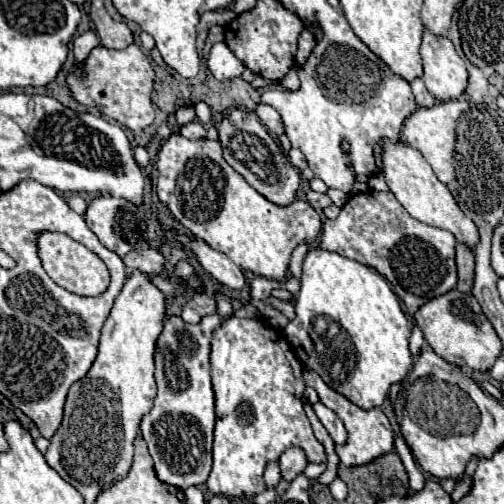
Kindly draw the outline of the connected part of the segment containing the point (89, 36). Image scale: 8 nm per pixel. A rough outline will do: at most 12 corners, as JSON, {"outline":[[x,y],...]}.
{"outline":[[94,31],[74,39],[72,53],[82,61],[100,45]]}

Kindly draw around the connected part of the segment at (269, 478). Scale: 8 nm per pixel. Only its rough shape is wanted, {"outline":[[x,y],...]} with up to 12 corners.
{"outline":[[270,463],[264,471],[264,483],[276,487],[280,481],[278,463]]}

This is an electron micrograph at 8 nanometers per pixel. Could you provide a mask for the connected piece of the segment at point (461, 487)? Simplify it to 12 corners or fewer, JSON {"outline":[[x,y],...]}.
{"outline":[[474,457],[464,479],[452,491],[452,501],[460,501],[472,487],[472,477],[478,459]]}

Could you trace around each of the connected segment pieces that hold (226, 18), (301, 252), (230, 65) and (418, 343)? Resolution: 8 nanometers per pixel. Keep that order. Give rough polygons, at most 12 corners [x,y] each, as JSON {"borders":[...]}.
{"borders":[[[208,11],[200,17],[196,47],[202,53],[208,29],[226,27],[236,13]],[[308,241],[294,249],[290,273],[300,277],[302,261],[310,251]],[[225,42],[212,45],[208,69],[220,81],[246,69]],[[418,327],[410,335],[410,351],[416,357],[426,341]]]}

